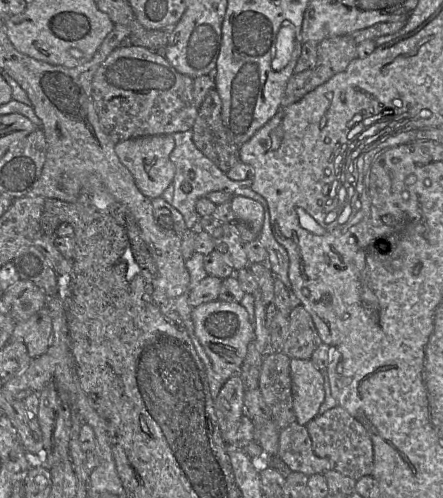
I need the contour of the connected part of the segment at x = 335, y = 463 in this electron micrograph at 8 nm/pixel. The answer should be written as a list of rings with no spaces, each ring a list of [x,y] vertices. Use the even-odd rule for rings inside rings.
[[[340,405],[318,415],[307,425],[313,451],[320,457],[328,459],[333,470],[354,480],[365,475],[372,475],[374,469],[374,446],[366,427]]]

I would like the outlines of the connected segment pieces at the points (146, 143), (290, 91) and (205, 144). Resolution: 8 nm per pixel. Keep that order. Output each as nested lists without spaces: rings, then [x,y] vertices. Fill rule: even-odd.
[[[154,135],[124,140],[115,144],[115,152],[121,163],[132,174],[137,188],[149,199],[161,197],[163,192],[173,183],[175,165],[170,159],[174,150],[173,135]]]
[[[351,36],[326,38],[317,44],[317,60],[309,69],[293,74],[287,82],[281,107],[296,103],[307,93],[344,71],[357,57],[357,44]]]
[[[212,88],[201,104],[193,125],[193,142],[221,171],[227,173],[240,161],[240,147],[228,138],[221,110],[220,96],[216,88]]]

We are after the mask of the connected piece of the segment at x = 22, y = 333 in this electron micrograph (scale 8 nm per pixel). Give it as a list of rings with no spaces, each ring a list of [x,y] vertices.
[[[44,306],[30,319],[16,323],[10,341],[22,342],[31,359],[44,354],[52,337],[52,318],[49,309]]]

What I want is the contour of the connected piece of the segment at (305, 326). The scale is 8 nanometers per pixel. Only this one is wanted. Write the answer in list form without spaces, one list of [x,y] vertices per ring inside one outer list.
[[[299,305],[290,311],[289,333],[282,352],[290,359],[310,360],[322,340],[315,323],[304,308]]]

